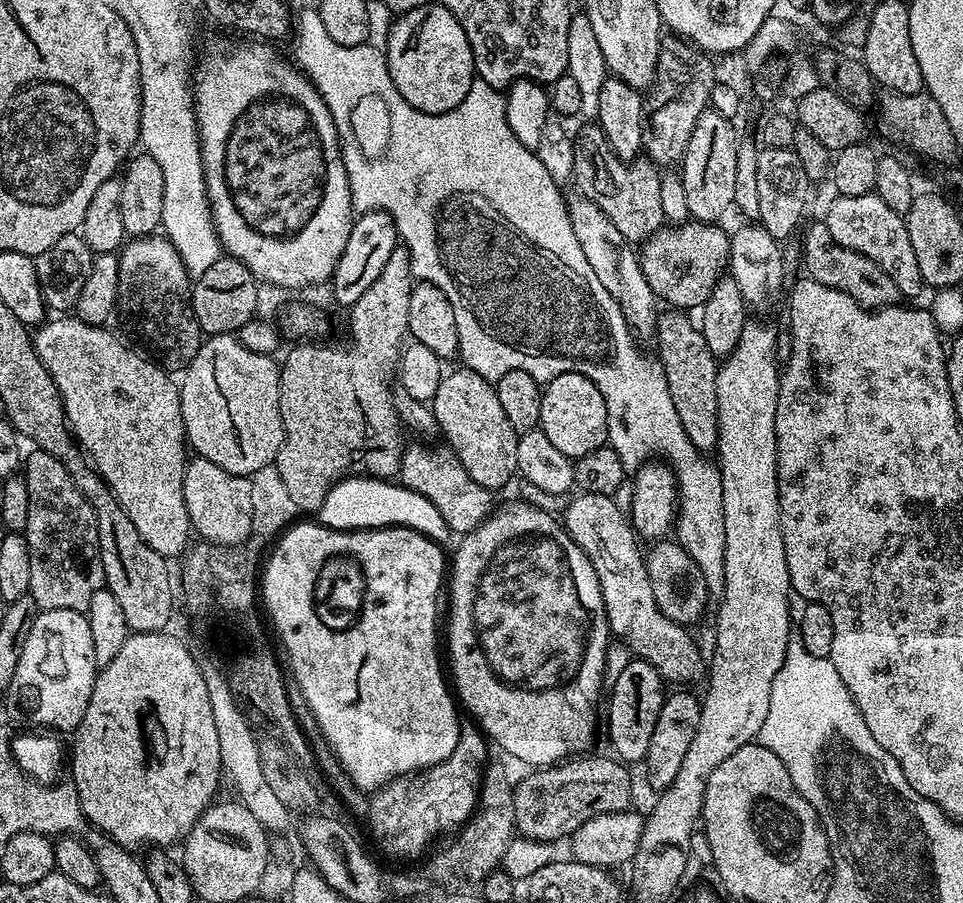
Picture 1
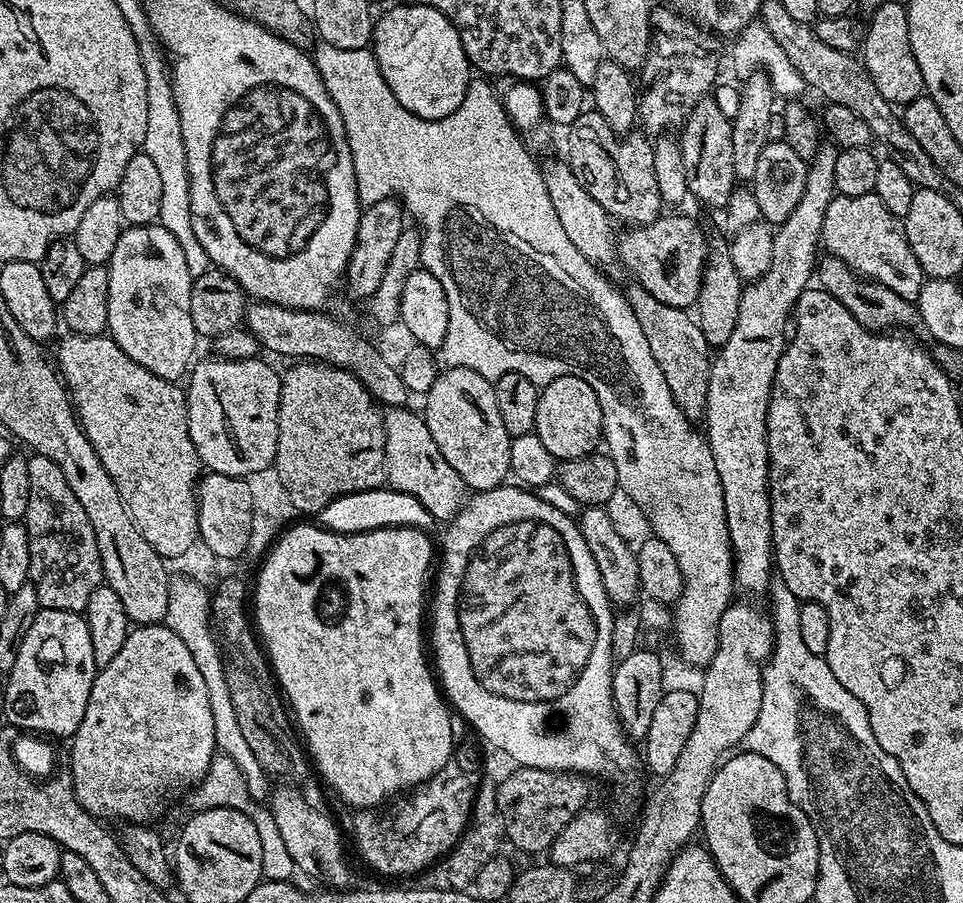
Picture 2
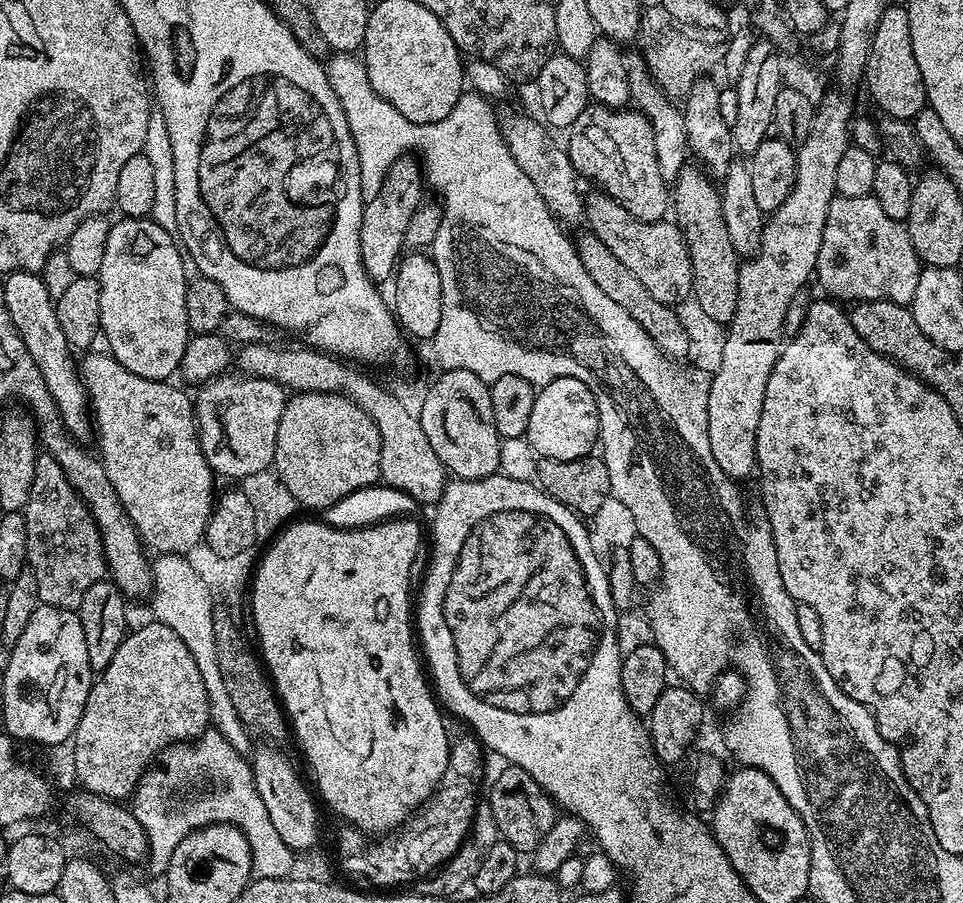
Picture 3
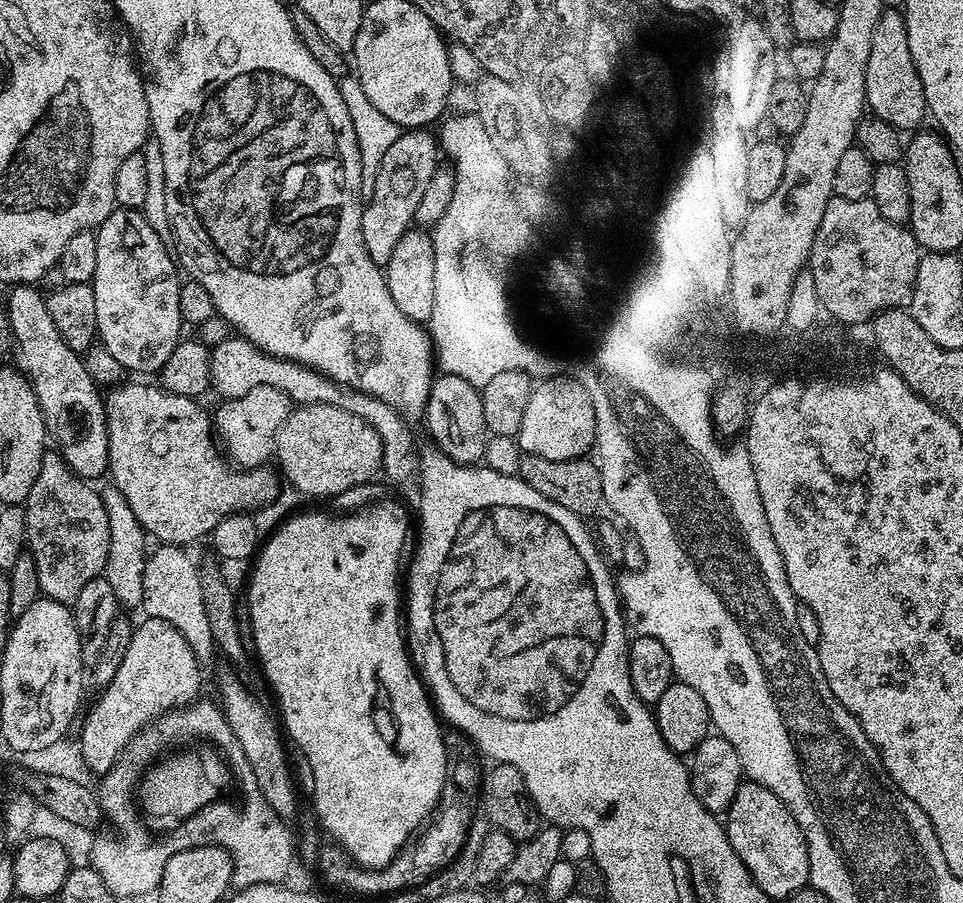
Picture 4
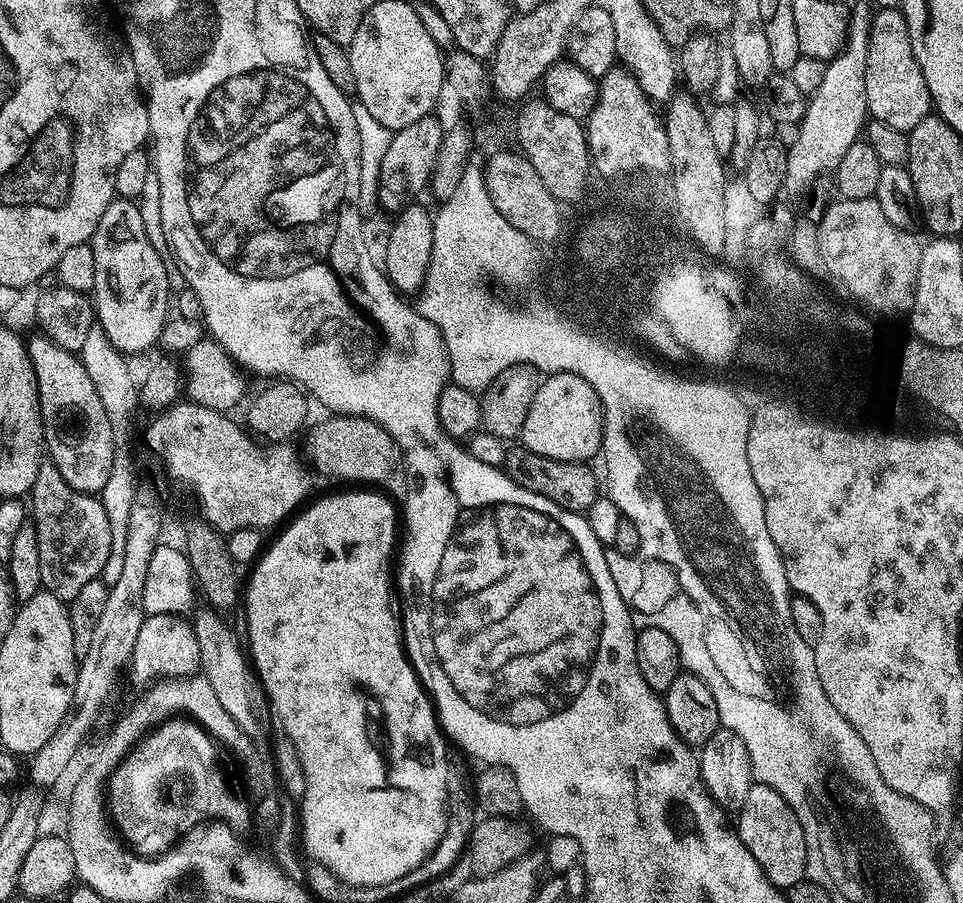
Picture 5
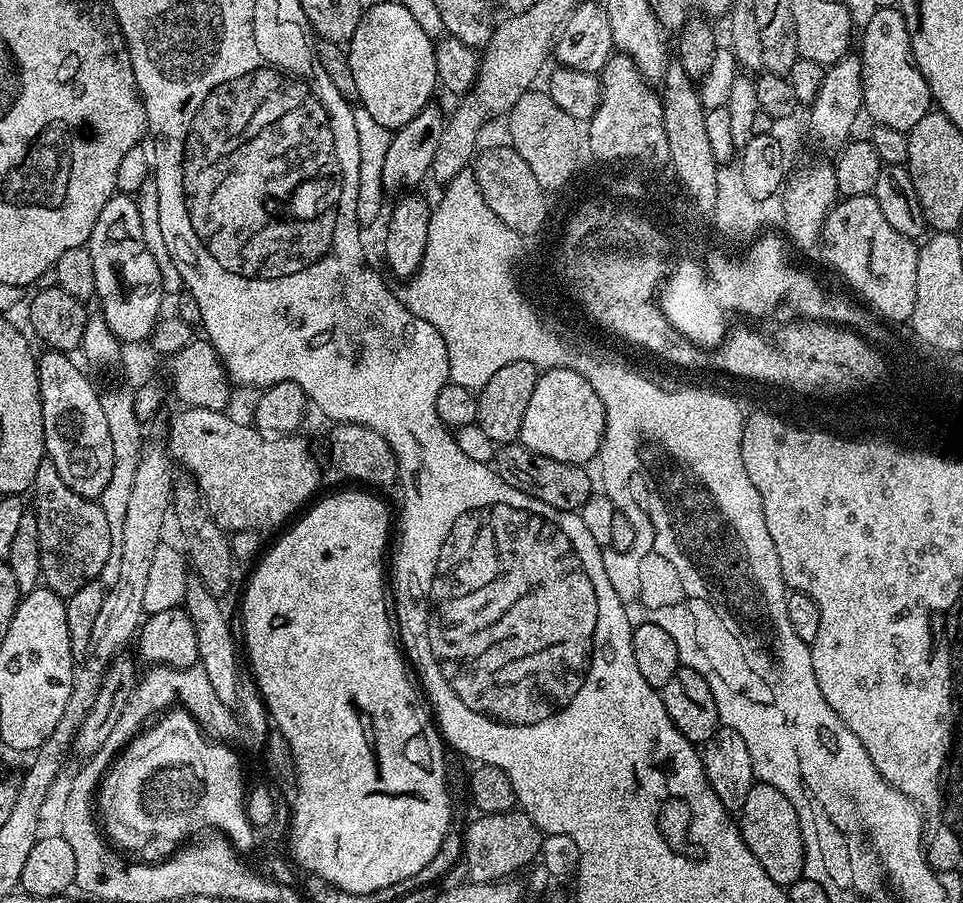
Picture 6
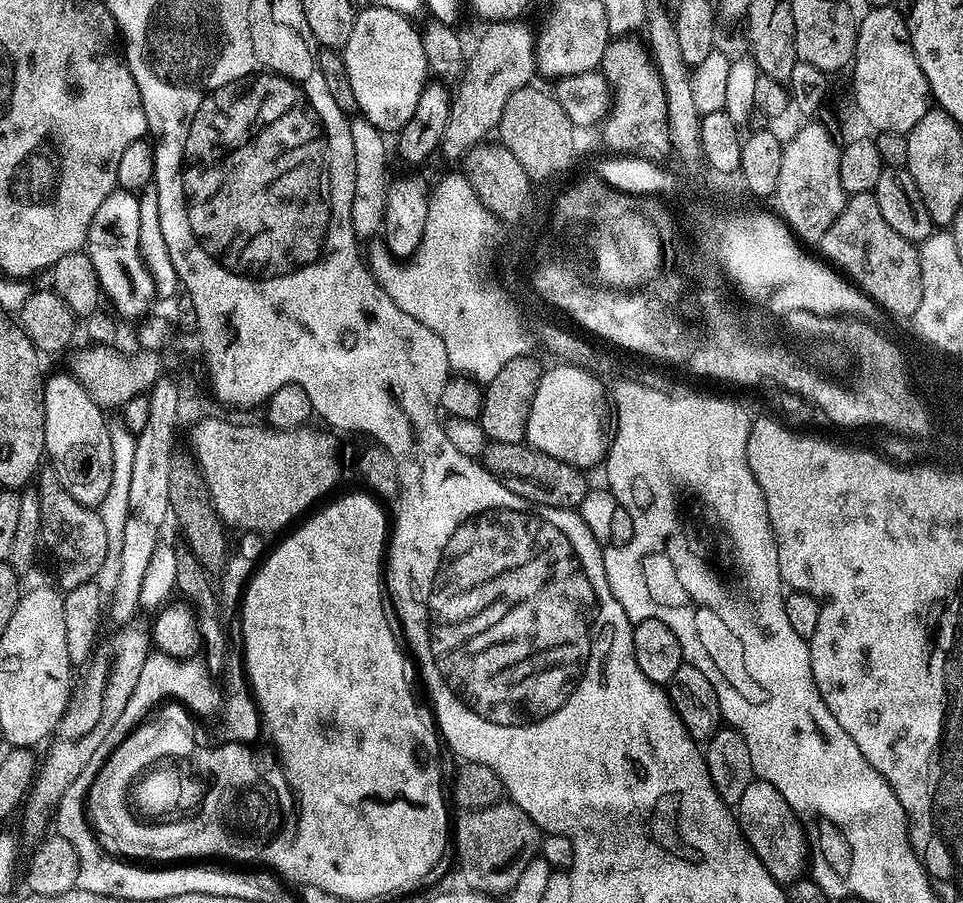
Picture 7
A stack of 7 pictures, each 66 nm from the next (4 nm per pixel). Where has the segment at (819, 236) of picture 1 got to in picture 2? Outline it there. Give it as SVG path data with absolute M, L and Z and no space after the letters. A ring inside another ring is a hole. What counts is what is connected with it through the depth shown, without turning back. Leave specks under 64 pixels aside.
M821 255L814 276L819 287L829 292L834 298L838 298L838 302L842 302L842 306L846 306L846 310L850 310L850 314L854 314L854 318L858 318L858 322L862 322L862 326L868 332L884 334L895 329L892 328L895 324L912 328L921 323L919 310L913 301L902 298L902 294L894 294L894 290L890 290L888 286L882 286L876 280L861 276L836 256Z

